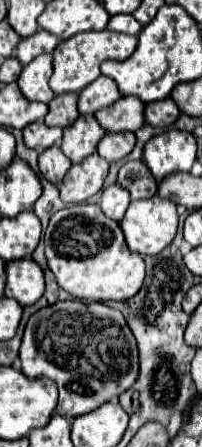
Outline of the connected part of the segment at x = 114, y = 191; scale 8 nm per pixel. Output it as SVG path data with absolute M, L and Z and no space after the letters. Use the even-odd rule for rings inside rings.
M113 184L109 188L103 190L101 196L101 208L103 214L107 214L111 220L121 220L129 208L129 192L125 188L121 188L119 184Z

